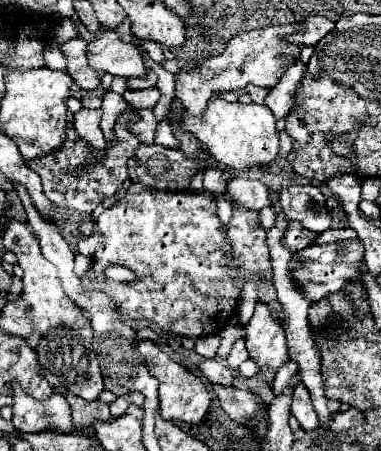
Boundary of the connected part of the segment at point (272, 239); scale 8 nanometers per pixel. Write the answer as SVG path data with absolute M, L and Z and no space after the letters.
M283 212L277 214L273 228L267 230L267 244L269 244L269 252L271 252L271 266L273 266L273 286L279 294L279 302L283 306L283 312L287 314L287 324L285 324L285 336L287 336L287 348L289 348L289 356L291 360L295 360L299 364L299 376L303 380L303 384L307 386L315 412L319 414L321 424L327 424L331 418L331 412L327 410L327 398L325 398L325 388L323 388L323 376L321 376L321 362L319 362L319 352L315 348L309 324L307 324L307 310L309 310L309 302L303 298L299 286L293 284L291 276L289 276L289 260L291 260L291 252L281 244L285 228L287 228L289 220Z

